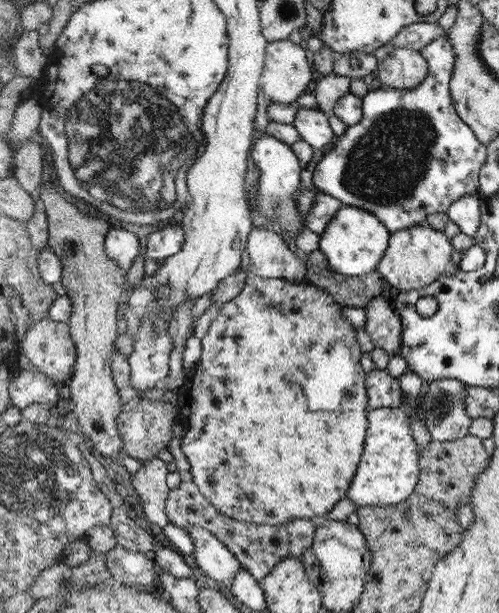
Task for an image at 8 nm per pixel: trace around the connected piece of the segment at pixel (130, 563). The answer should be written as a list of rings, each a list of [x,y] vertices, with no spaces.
[[[124,545],[110,550],[107,554],[109,570],[114,580],[133,584],[153,584],[160,578],[158,564],[155,556],[147,552],[133,551]]]

